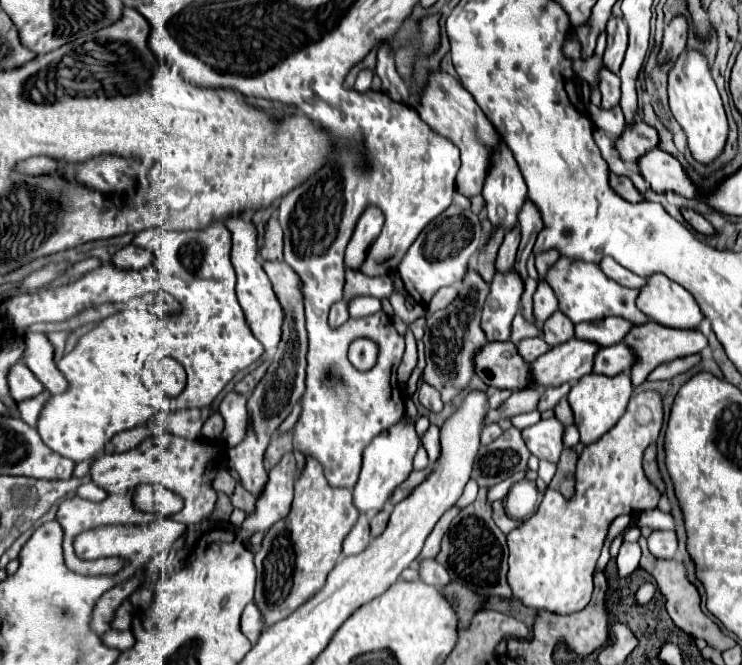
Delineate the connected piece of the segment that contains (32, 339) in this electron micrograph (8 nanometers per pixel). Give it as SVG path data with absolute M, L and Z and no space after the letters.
M16 330L24 332L24 354L22 362L32 370L32 374L44 384L46 390L58 394L58 390L66 390L66 378L56 368L54 362L54 348L46 340L46 334L34 334L32 330Z

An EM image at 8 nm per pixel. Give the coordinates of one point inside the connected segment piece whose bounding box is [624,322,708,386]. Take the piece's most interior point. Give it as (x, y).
(655, 344)

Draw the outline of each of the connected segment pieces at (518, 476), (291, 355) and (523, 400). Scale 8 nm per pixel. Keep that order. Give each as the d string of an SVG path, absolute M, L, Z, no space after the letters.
M526 470L524 472L516 472L516 474L512 474L510 478L506 478L506 480L503 480L502 482L490 487L487 494L488 503L492 504L497 500L502 500L507 495L508 490L514 483L525 478L525 474Z
M264 262L262 264L266 276L272 282L272 290L278 296L280 304L284 306L286 318L284 318L284 334L282 342L276 350L276 356L272 364L268 366L266 376L258 382L254 392L248 396L248 432L246 438L228 450L228 466L234 468L240 474L242 486L258 496L266 484L266 470L264 470L264 452L270 444L270 438L274 432L280 428L280 424L286 420L286 416L292 412L292 406L300 400L304 394L304 380L306 380L306 352L308 352L308 338L306 338L306 328L304 328L304 304L302 304L302 292L300 286L302 282L298 280L298 274L286 264L286 262Z
M526 388L526 390L512 390L512 396L502 404L498 410L488 410L486 424L500 422L504 418L532 412L538 408L538 400L544 394L544 388Z

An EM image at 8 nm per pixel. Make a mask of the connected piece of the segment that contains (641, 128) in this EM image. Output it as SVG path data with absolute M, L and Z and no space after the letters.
M638 118L624 128L620 138L614 140L614 146L624 162L636 162L642 154L658 146L658 134L652 126Z

